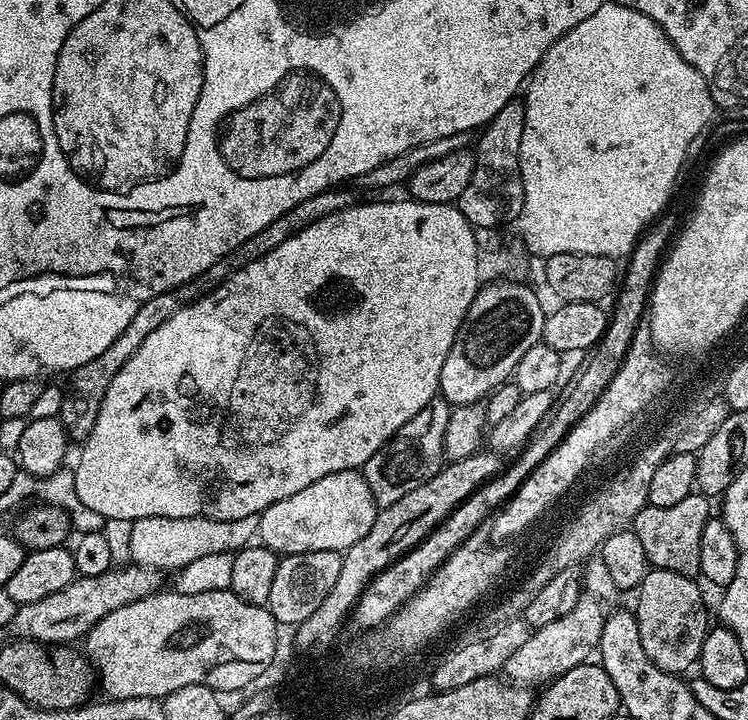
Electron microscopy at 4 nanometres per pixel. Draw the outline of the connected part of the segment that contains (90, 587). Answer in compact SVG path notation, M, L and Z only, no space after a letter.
M129 567L125 572L113 570L97 576L80 576L72 580L70 586L58 590L58 594L42 598L42 602L19 605L10 625L10 632L13 632L11 635L25 640L39 640L42 644L64 646L87 636L88 631L99 620L106 618L106 614L161 591L162 576L159 571L153 568Z

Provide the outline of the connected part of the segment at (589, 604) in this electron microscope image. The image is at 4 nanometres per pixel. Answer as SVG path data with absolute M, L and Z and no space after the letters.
M587 594L581 595L568 614L562 614L562 618L535 629L528 635L525 644L519 650L514 650L514 654L510 654L510 658L504 663L503 675L511 683L521 686L544 686L557 676L566 674L566 670L585 663L591 657L588 655L591 652L593 655L600 647L605 615L606 608L601 601Z

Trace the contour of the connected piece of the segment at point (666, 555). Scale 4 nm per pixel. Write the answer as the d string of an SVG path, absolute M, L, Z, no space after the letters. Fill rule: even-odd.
M693 494L682 498L675 506L654 506L648 504L632 519L631 531L638 534L638 542L642 542L642 550L646 550L646 558L653 568L674 570L683 576L695 577L700 571L698 546L702 538L702 530L710 518L708 512L709 497Z

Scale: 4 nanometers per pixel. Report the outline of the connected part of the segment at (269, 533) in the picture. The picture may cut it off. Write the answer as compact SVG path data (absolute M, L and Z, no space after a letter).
M338 470L338 474L326 474L326 478L318 478L306 490L298 490L298 494L290 494L290 498L282 498L282 502L274 502L274 506L261 512L258 540L280 556L306 554L310 550L334 550L343 554L374 526L377 511L363 471Z

